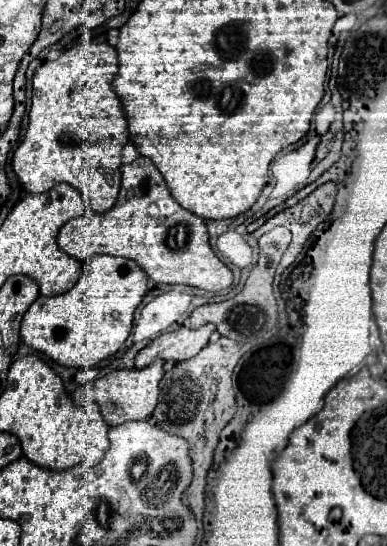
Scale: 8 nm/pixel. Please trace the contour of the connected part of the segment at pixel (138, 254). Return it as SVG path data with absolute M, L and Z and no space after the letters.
M143 156L121 166L121 190L115 206L103 214L87 208L79 218L61 228L57 246L81 262L91 260L95 254L129 258L137 262L155 284L181 284L219 292L233 282L231 270L209 246L205 222L173 200L155 164Z

